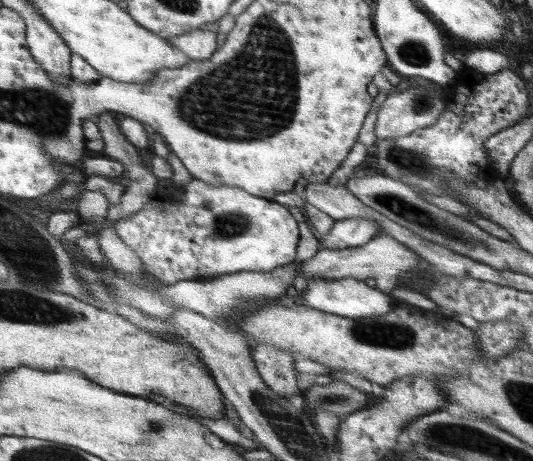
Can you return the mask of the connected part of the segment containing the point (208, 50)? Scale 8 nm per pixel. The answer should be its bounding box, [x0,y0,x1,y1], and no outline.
[171,29,219,61]

